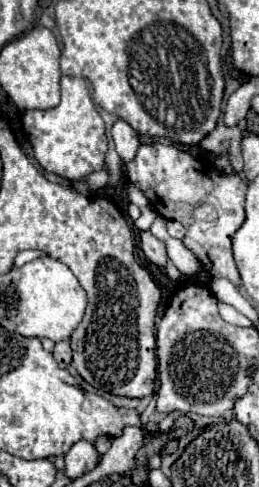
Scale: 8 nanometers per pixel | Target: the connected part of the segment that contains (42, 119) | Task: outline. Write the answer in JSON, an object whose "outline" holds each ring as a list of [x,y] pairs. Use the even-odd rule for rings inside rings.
{"outline":[[[62,76],[60,84],[62,84],[60,104],[48,110],[26,110],[22,116],[22,124],[32,144],[34,158],[40,162],[40,166],[46,172],[58,174],[60,178],[72,182],[86,178],[96,170],[102,170],[108,140],[104,134],[104,122],[90,100],[88,84],[82,78],[72,76]]]}

